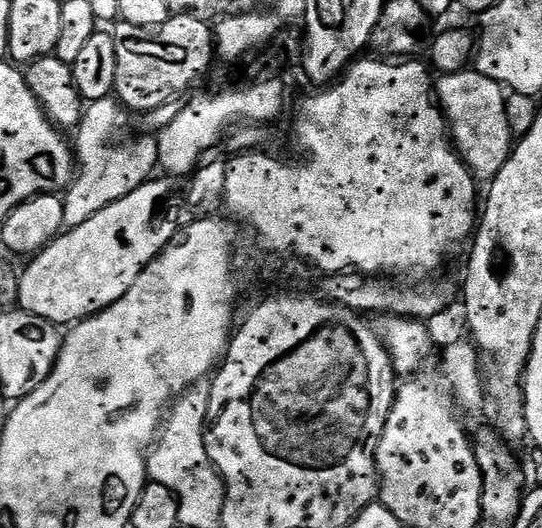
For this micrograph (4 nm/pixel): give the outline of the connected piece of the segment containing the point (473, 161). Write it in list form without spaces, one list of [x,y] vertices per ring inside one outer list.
[[[473,67],[460,73],[444,73],[437,81],[437,101],[447,119],[454,148],[466,161],[468,169],[483,183],[491,182],[497,171],[505,167],[513,148],[506,96],[504,86],[481,75]]]

